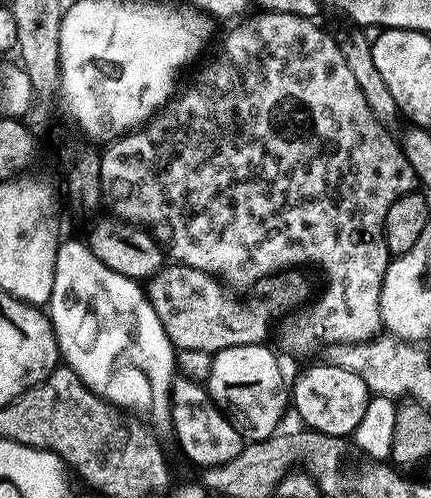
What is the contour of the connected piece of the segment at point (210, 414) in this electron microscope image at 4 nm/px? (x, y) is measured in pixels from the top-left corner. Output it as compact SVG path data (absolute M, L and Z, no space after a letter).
M175 379L170 393L170 412L173 435L178 435L179 446L192 463L202 468L218 468L221 464L232 463L241 454L243 433L236 427L235 421L210 399L209 391L201 383Z

